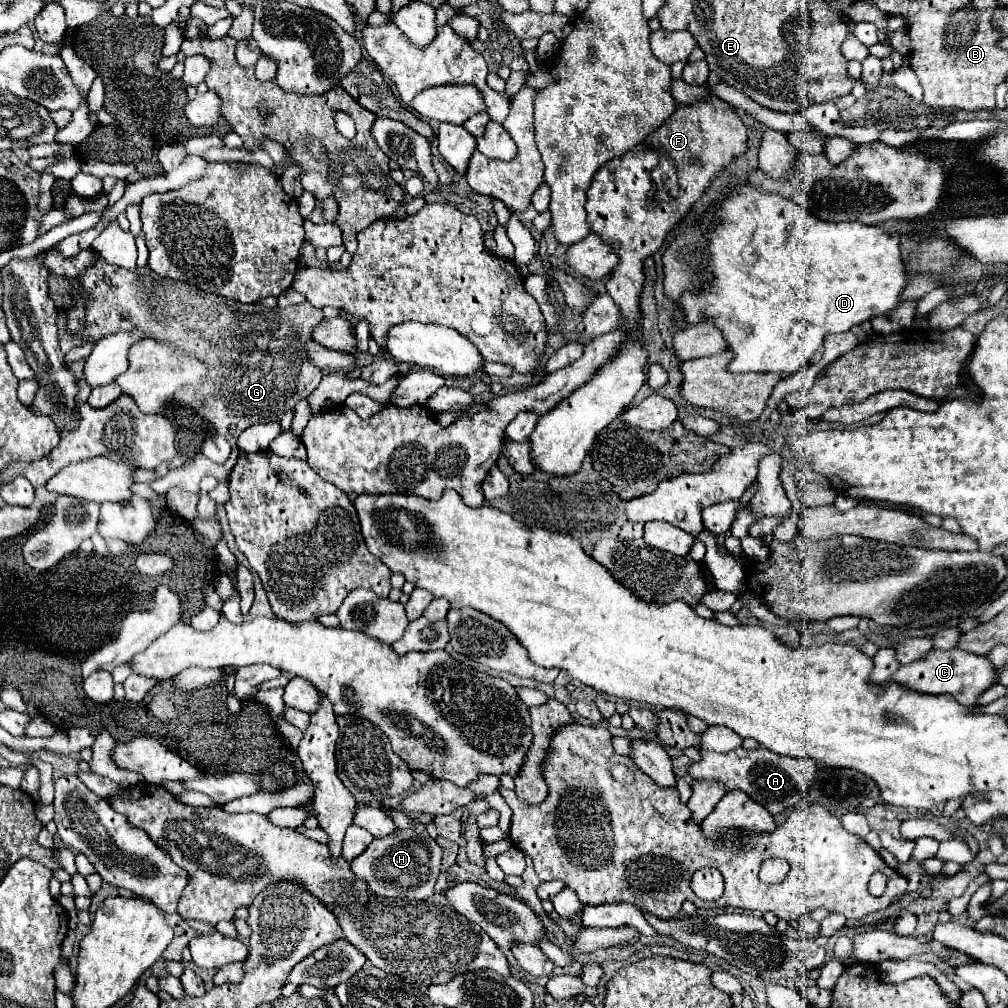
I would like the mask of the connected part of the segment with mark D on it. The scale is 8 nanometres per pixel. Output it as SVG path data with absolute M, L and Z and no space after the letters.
M732 178L730 180L732 188L726 192L726 198L722 206L718 206L718 216L722 218L722 224L716 226L704 226L704 232L710 240L710 272L714 274L714 280L710 288L692 294L684 292L682 296L682 310L684 310L684 322L686 324L698 324L702 320L714 318L716 326L724 332L724 338L728 342L728 348L736 354L730 362L732 372L782 372L782 374L796 374L800 372L814 356L814 352L822 346L822 340L826 334L834 332L848 332L854 326L860 326L862 322L868 322L876 316L884 316L890 310L898 308L902 302L902 292L908 284L908 270L900 258L900 236L898 234L888 234L880 226L864 226L860 222L820 222L818 218L812 218L806 210L798 208L794 202L788 202L788 198L782 198L778 194L762 194L756 188L748 186L742 180Z

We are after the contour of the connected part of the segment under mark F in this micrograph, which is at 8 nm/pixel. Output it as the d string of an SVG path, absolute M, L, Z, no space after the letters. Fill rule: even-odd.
M712 96L706 102L696 102L692 106L678 106L674 116L668 118L668 122L664 122L664 126L654 130L644 142L640 142L636 148L632 148L624 156L612 158L610 162L606 162L596 172L594 182L588 188L588 202L586 202L588 224L590 224L592 232L596 232L604 238L604 242L620 244L620 248L618 248L620 264L610 274L610 280L606 282L606 290L616 300L622 314L626 316L626 322L620 328L626 330L628 334L632 332L634 322L640 314L638 294L642 292L642 282L644 282L642 260L652 256L664 244L668 232L690 212L694 202L700 200L704 190L710 186L712 178L718 176L726 166L732 164L732 160L742 156L746 150L748 150L748 132L746 132L746 126L742 124L740 116L724 100ZM638 182L650 182L650 186L654 184L654 188L656 188L654 200L640 200L640 198L646 198L646 194L642 194L642 192L638 194Z

